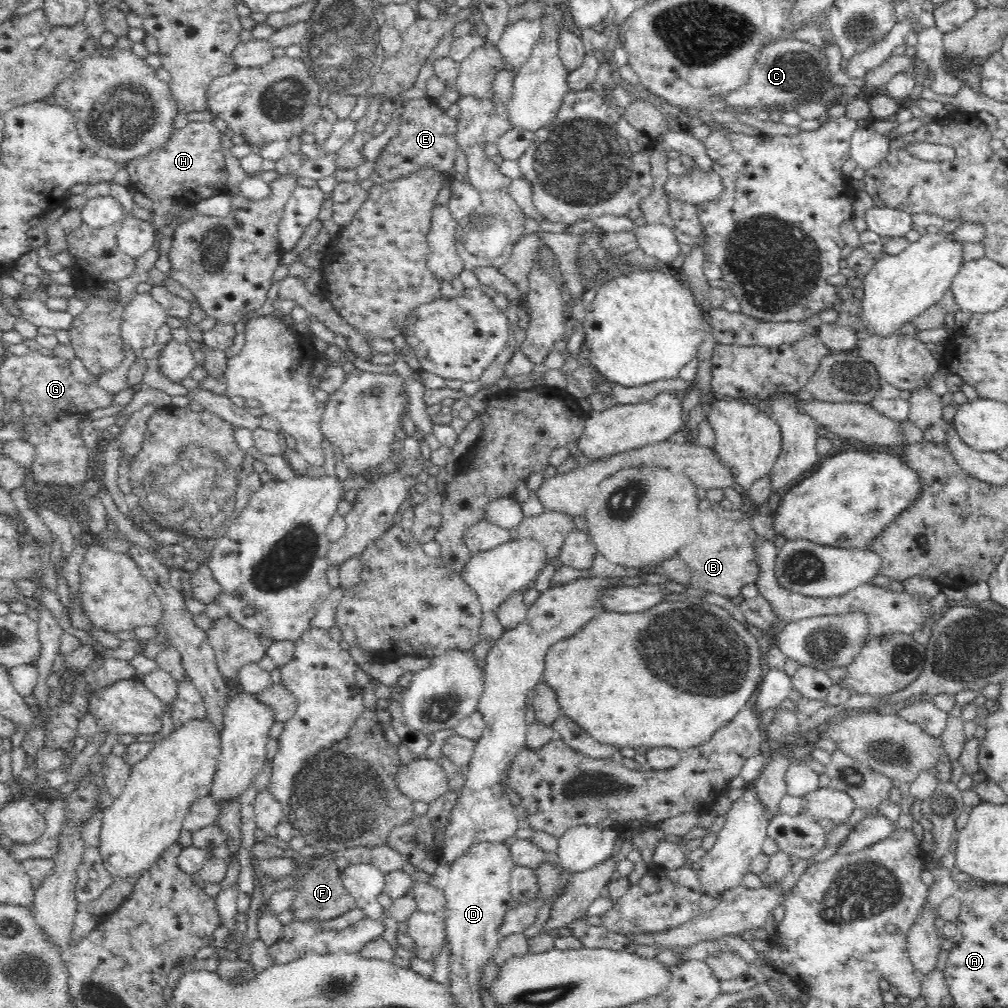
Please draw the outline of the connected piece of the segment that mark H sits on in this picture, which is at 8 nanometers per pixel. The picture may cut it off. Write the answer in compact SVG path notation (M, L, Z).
M208 120L189 121L169 141L165 141L162 148L127 161L126 171L130 174L131 186L156 204L169 196L189 206L227 192L229 177L226 157L222 151L221 133Z

